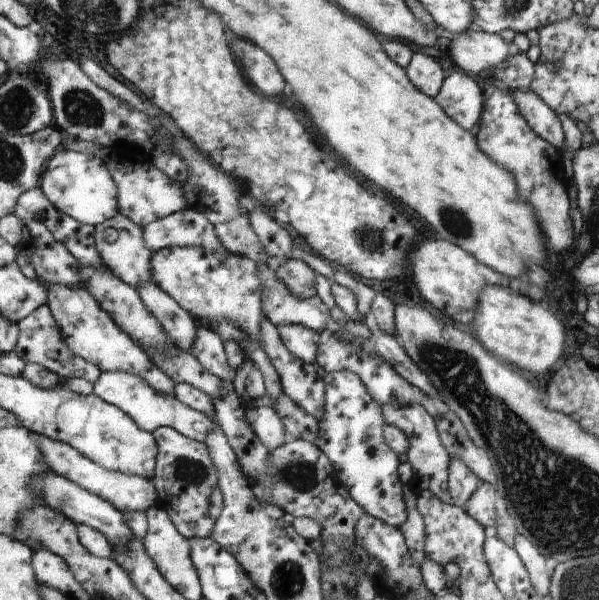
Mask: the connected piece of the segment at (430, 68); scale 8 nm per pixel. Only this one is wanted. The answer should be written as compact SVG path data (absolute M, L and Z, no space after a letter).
M414 53L411 63L407 65L406 73L411 83L421 89L429 98L435 98L445 81L441 65L425 53Z

